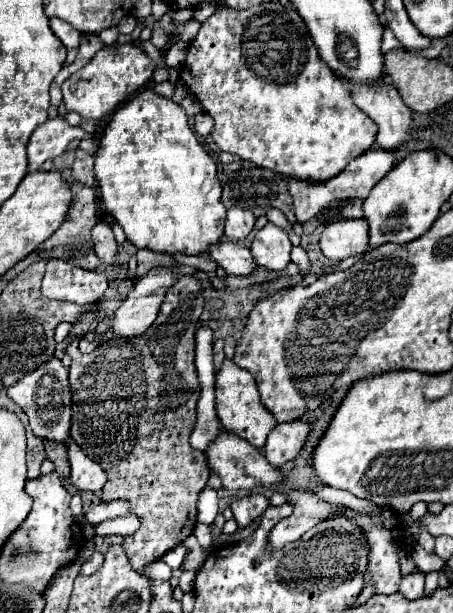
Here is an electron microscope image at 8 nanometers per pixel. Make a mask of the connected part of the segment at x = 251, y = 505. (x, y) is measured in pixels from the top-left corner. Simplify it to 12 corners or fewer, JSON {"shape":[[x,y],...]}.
{"shape":[[262,494],[236,500],[230,508],[240,528],[246,528],[270,506]]}

